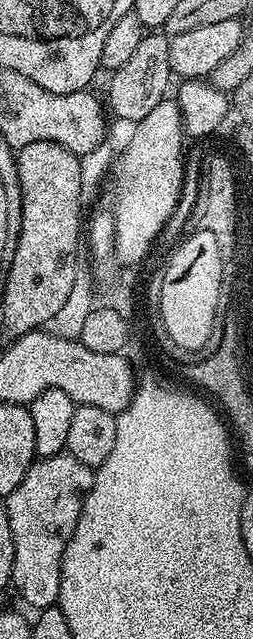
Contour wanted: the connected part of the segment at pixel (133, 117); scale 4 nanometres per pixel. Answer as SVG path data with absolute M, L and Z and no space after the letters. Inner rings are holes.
M148 32L140 40L140 45L135 48L129 60L120 69L109 75L110 87L106 90L104 102L113 117L115 114L120 121L133 124L144 120L144 116L148 116L148 112L152 112L152 108L156 108L156 104L164 101L167 97L166 89L169 88L170 81L172 81L168 64L169 47L170 38L165 33Z

